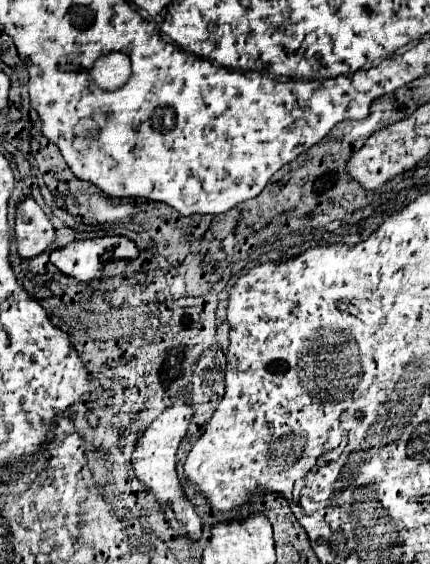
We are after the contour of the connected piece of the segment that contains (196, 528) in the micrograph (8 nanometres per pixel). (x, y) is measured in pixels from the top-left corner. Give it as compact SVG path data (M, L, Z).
M176 398L174 404L164 410L142 434L142 438L136 442L136 448L132 452L132 466L136 476L140 478L142 484L146 484L150 488L150 492L156 496L156 500L160 502L160 506L164 508L166 520L168 524L180 532L184 538L190 540L200 540L202 536L202 524L200 524L200 516L194 510L192 502L186 498L178 472L176 472L176 452L178 446L182 442L182 438L188 432L188 424L194 416L194 408L192 404L188 404L184 398Z

